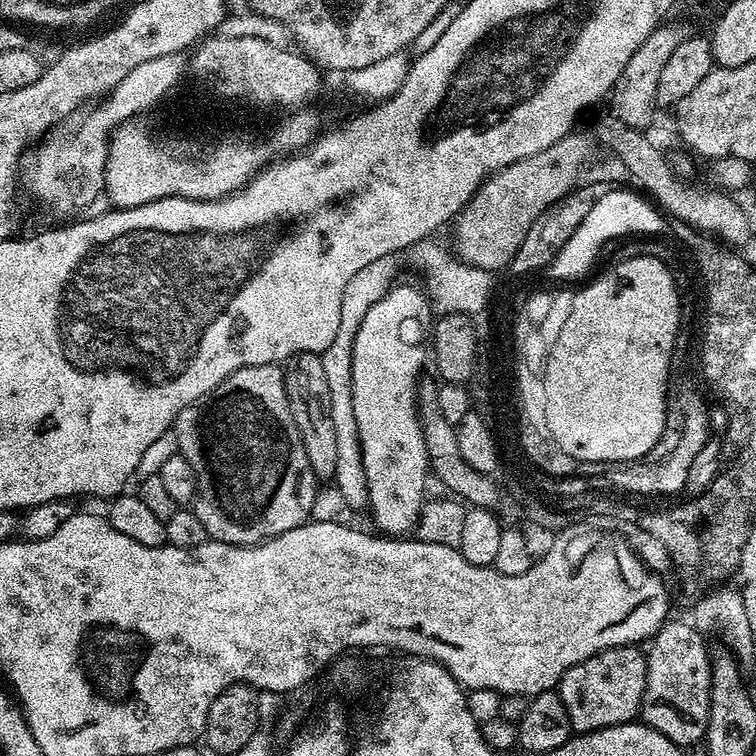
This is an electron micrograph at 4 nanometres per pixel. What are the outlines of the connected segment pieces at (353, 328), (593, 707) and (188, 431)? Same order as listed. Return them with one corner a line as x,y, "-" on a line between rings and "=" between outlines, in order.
383,256
378,262
370,262
370,266
358,270
350,282
346,282
346,294
342,294
342,318
338,322
338,334
334,334
334,342
322,354
322,370
326,370
326,383
330,386
330,415
334,421
334,435
338,445
338,462
334,485
346,498
347,505
353,510
368,508
368,487
366,486
366,470
362,466
362,446
358,438
358,422
354,418
354,400
352,398
352,343
358,334
358,326
362,326
362,318
378,298
382,298
393,287
398,272
397,257
=
636,646
607,648
586,658
586,662
578,662
574,666
570,666
570,670
566,670
566,674
562,674
558,691
562,698
562,706
566,706
566,714
570,714
573,733
597,732
600,728
609,728
635,721
642,702
644,671
647,669
648,661
645,653
=
280,364
246,366
230,374
209,396
196,400
182,414
178,414
174,425
179,455
194,466
198,478
194,510
202,526
206,526
209,537
224,544
251,546
263,544
286,530
294,530
307,524
318,491
318,481
306,458
298,426
290,414
290,402
284,385
284,369

